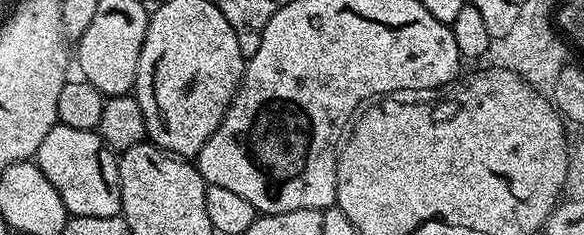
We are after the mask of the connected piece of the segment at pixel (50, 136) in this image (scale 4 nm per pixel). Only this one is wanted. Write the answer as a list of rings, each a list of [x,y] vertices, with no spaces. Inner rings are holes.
[[[56,124],[42,139],[35,155],[35,163],[54,183],[62,203],[66,203],[69,214],[74,217],[119,217],[120,180],[117,154],[108,148],[95,129],[79,129]]]

